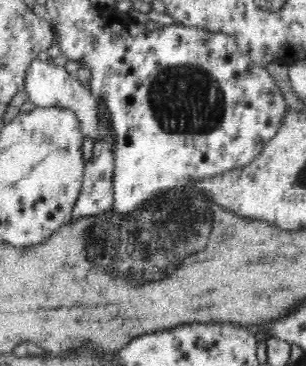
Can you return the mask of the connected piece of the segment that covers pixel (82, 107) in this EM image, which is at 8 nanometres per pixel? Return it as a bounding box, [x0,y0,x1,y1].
[24,58,116,147]

